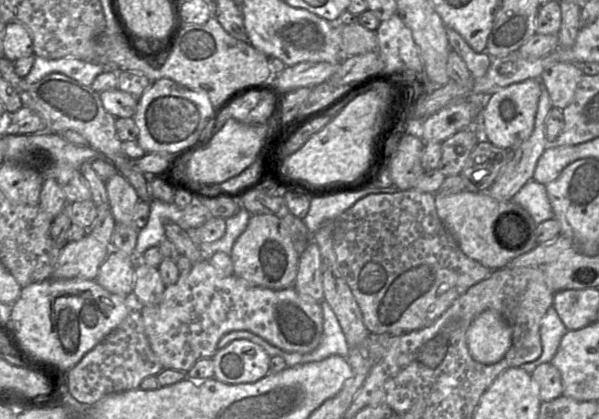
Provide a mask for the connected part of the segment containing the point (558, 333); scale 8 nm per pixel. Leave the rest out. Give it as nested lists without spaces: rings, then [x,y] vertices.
[[[552,305],[540,322],[541,355],[535,361],[522,364],[520,368],[531,374],[540,364],[551,362],[558,350],[562,337],[567,331],[568,329],[565,327]]]

